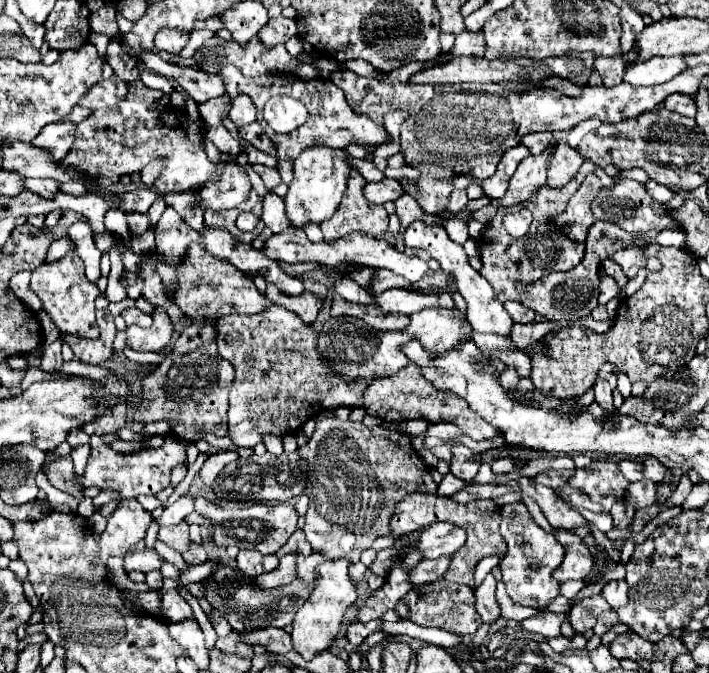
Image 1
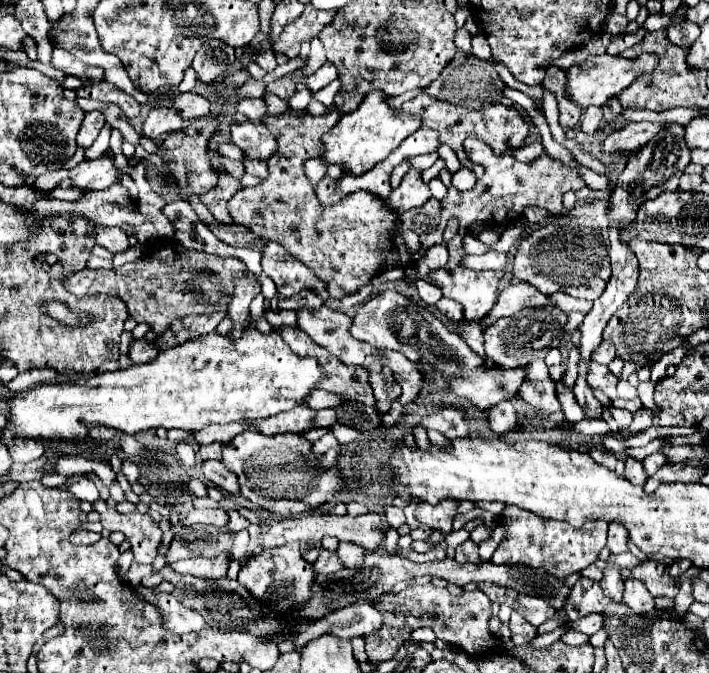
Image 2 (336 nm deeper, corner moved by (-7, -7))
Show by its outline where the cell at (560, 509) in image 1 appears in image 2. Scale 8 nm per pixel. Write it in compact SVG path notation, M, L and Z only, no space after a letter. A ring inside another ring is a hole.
M610 523L606 547L608 547L614 555L626 553L626 551L628 551L628 541L630 541L630 535L626 535L626 529L624 529L620 523Z

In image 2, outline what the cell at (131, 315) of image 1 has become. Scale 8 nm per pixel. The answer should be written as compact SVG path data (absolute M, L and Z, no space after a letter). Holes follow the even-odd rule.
M136 339L130 347L130 359L134 365L138 363L148 363L150 359L154 359L154 355L158 355L158 349L154 345L150 345L146 339Z

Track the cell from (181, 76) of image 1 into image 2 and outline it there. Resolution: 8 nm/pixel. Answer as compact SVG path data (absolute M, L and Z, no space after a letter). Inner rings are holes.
M150 109L148 119L142 127L142 137L162 139L168 133L174 133L184 127L184 119L178 119L178 113L166 109Z

